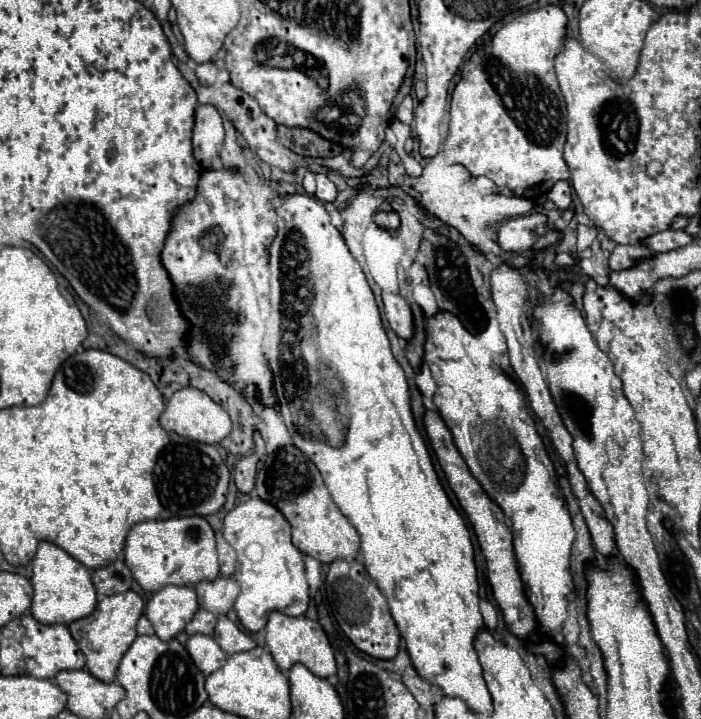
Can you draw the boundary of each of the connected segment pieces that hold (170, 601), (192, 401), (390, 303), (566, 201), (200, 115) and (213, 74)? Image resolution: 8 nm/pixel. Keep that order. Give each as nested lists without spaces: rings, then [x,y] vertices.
[[[165,586],[151,596],[145,616],[161,640],[171,640],[197,612],[197,594],[191,586]]]
[[[191,386],[177,390],[167,400],[165,412],[161,414],[159,422],[167,432],[175,432],[183,438],[191,438],[191,440],[203,442],[203,444],[219,444],[231,432],[229,414],[217,402],[213,402],[205,392],[201,392],[197,388],[191,388]]]
[[[383,292],[383,310],[389,326],[397,332],[397,336],[409,340],[413,336],[413,314],[409,304],[399,294]]]
[[[557,182],[551,192],[549,192],[549,200],[555,202],[557,208],[569,208],[571,206],[571,186],[569,182]]]
[[[197,106],[195,126],[193,126],[193,152],[199,166],[205,170],[205,164],[211,164],[211,158],[219,154],[223,146],[225,130],[223,120],[215,106]]]
[[[203,62],[203,64],[199,64],[199,66],[197,66],[195,74],[197,74],[197,78],[199,78],[199,82],[201,82],[201,84],[211,86],[211,84],[215,82],[215,78],[217,78],[219,70],[217,70],[217,66],[215,66],[213,62]]]

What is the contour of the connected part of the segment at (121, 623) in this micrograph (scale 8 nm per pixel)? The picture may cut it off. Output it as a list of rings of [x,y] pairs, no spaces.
[[[133,590],[125,592],[125,594],[115,594],[115,596],[105,596],[95,612],[89,618],[71,622],[67,628],[71,632],[71,636],[77,640],[77,646],[81,648],[81,652],[85,654],[87,660],[87,668],[93,676],[97,676],[103,682],[113,682],[117,676],[117,668],[119,662],[123,658],[123,654],[127,652],[129,644],[135,640],[137,636],[137,620],[143,614],[143,606],[145,602],[141,600],[141,596]]]

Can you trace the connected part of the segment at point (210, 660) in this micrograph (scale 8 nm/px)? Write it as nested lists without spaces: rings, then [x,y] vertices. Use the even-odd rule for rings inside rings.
[[[193,634],[187,640],[187,652],[193,658],[193,662],[197,664],[197,668],[207,676],[211,672],[215,672],[217,668],[221,668],[227,660],[227,654],[221,652],[219,644],[205,634]]]

